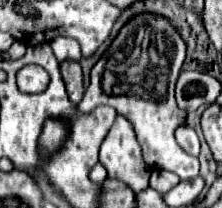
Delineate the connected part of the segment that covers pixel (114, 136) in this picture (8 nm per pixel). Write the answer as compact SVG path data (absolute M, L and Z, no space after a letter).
M118 115L114 127L108 131L102 149L100 163L108 169L110 179L118 179L134 191L144 191L150 179L150 167L142 159L134 127L124 115Z

